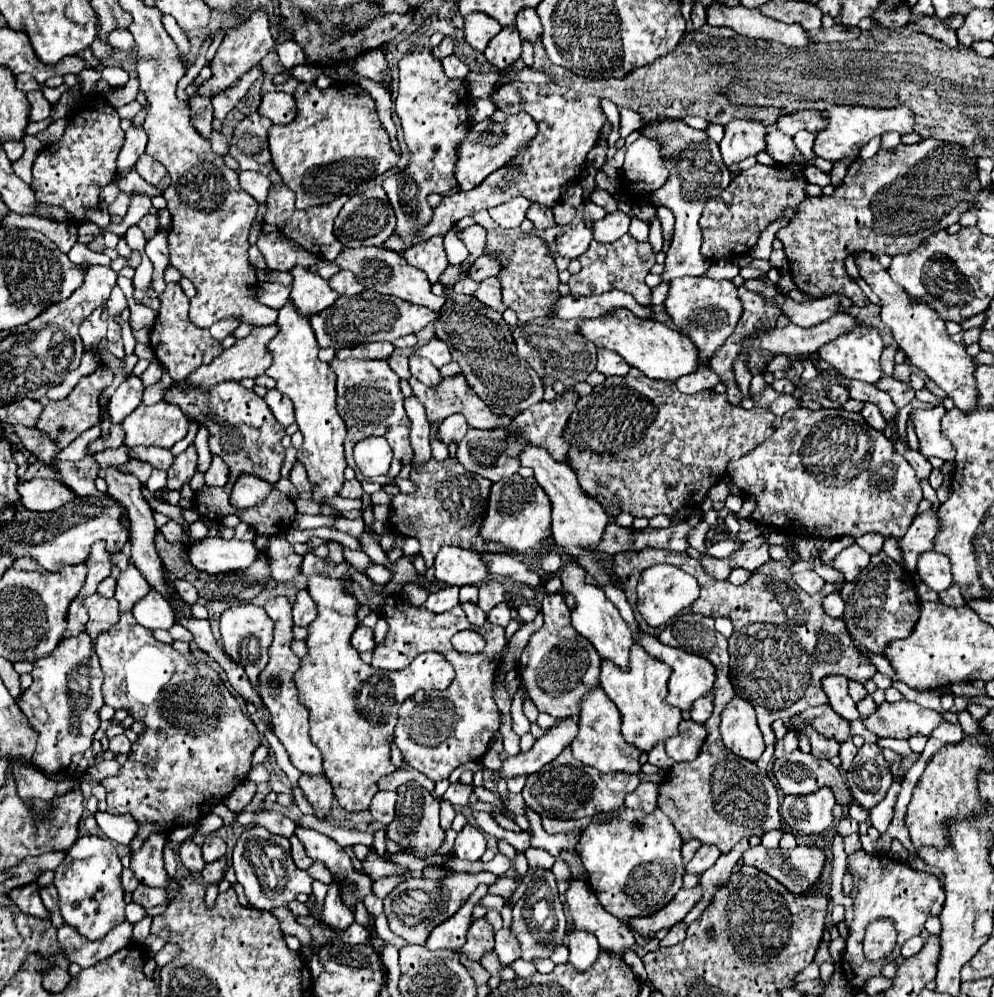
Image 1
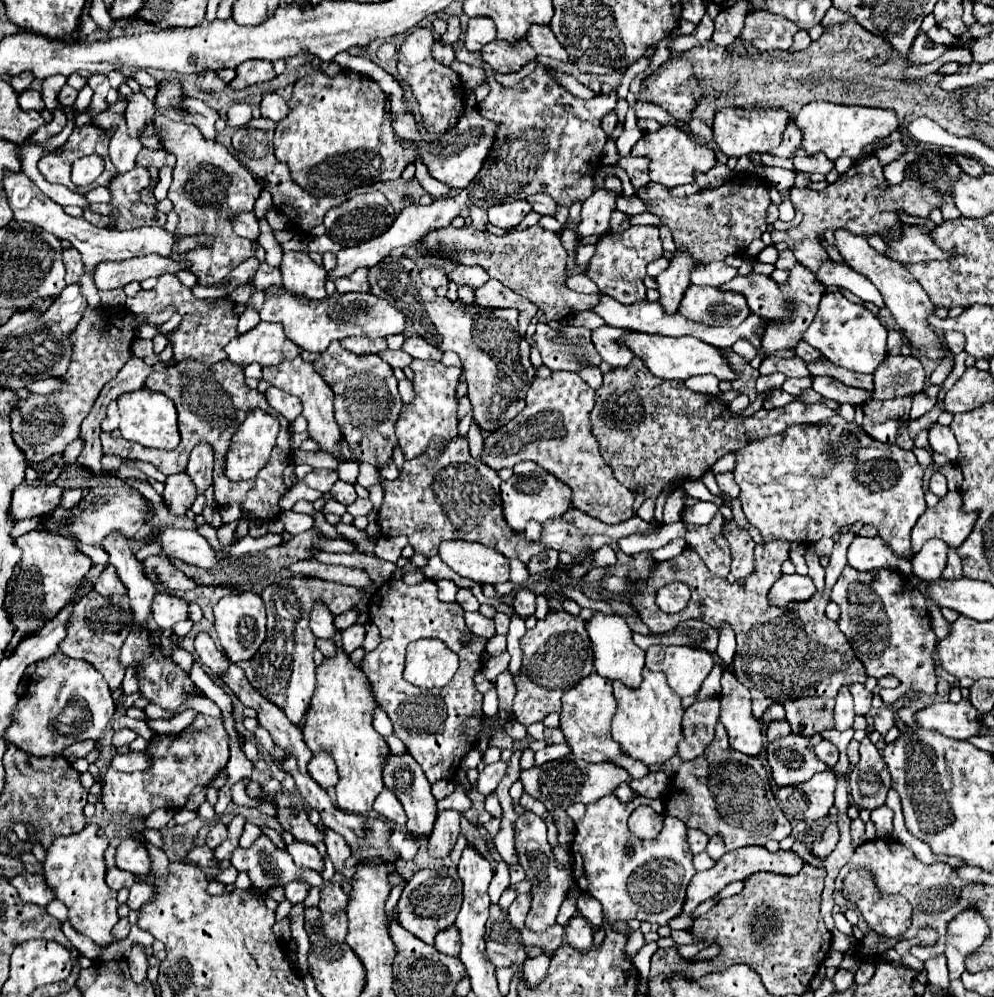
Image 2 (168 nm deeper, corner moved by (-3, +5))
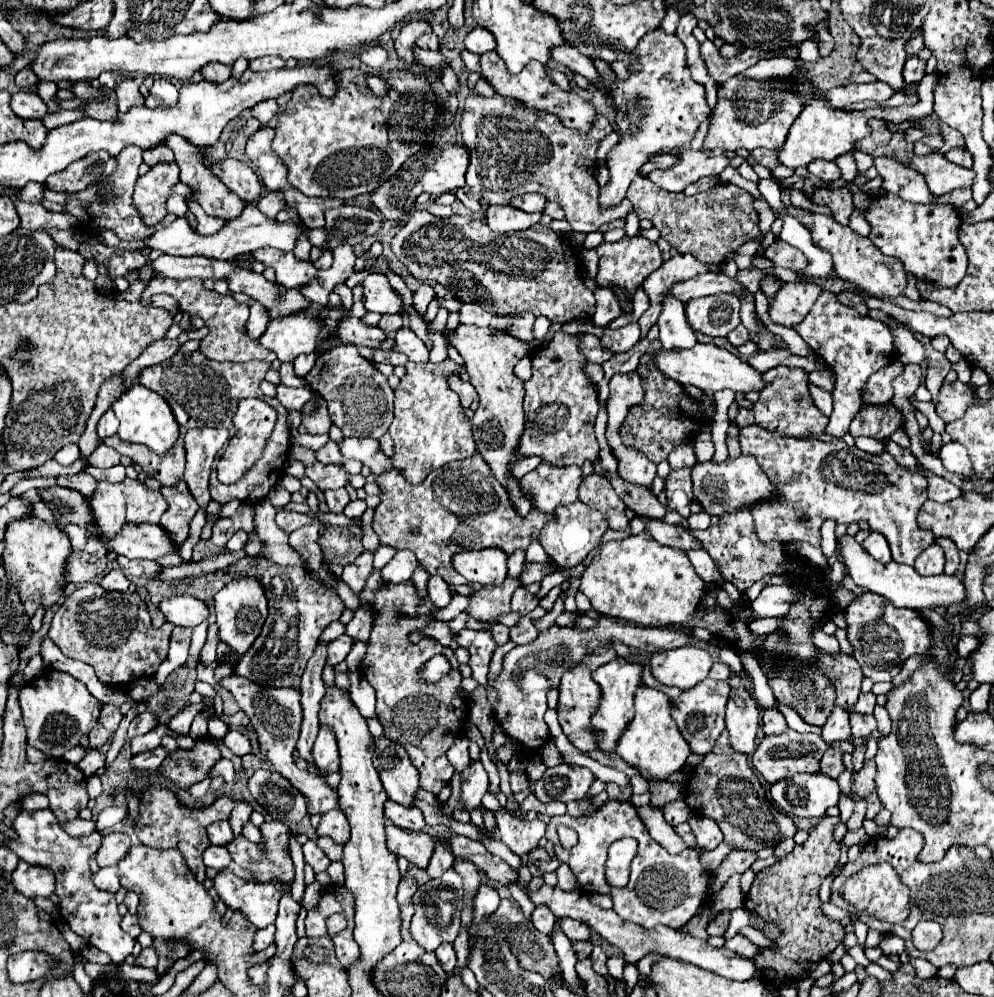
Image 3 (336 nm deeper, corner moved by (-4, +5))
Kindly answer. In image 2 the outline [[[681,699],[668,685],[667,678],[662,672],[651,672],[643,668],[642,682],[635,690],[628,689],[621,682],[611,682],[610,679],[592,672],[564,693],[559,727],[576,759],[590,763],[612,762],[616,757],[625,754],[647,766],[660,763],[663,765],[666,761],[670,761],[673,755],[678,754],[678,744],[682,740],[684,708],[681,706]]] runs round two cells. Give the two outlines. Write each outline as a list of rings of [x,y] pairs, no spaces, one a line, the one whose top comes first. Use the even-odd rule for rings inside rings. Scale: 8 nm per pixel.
[[[642,671],[642,682],[635,689],[628,689],[621,682],[612,681],[616,711],[610,725],[611,737],[620,745],[621,754],[632,757],[645,765],[658,765],[670,761],[678,754],[678,744],[682,740],[682,717],[684,708],[681,697],[668,685],[662,672]]]
[[[596,672],[590,673],[566,690],[561,701],[559,727],[563,731],[565,742],[571,746],[576,759],[590,763],[610,761],[621,756],[620,745],[613,740],[610,732],[612,715],[616,711],[616,699],[610,679]]]

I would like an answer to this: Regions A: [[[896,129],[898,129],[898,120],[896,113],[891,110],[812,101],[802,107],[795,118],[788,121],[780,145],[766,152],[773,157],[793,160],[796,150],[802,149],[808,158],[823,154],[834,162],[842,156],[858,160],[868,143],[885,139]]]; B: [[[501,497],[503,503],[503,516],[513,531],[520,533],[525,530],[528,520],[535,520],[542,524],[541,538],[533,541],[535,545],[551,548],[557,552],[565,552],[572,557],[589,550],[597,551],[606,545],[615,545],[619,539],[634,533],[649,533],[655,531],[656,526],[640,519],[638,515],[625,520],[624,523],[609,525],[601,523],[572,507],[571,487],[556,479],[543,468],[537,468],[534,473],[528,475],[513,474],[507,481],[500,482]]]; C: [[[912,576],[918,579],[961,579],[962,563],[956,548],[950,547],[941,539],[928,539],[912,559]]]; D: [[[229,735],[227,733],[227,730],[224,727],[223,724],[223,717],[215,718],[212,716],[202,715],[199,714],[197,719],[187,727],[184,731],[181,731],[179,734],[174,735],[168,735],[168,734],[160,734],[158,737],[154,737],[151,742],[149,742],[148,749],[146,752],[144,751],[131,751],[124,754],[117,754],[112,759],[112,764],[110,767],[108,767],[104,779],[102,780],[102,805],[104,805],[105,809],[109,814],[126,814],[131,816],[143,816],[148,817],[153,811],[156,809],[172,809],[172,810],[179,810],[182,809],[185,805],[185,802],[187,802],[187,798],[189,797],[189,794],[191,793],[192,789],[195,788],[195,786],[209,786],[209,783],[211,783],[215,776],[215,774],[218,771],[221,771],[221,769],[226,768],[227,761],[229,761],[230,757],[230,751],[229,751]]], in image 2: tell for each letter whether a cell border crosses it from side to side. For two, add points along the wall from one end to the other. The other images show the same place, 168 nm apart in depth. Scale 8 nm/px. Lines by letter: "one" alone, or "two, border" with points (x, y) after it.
A: two, border (792, 120), (794, 127), (800, 134), (800, 148)
B: two, border (571, 505), (564, 513), (548, 519), (542, 524)
C: two, border (948, 548), (946, 562), (940, 574), (941, 577)
D: two, border (147, 752), (151, 763), (142, 770), (116, 771), (112, 770), (110, 766)

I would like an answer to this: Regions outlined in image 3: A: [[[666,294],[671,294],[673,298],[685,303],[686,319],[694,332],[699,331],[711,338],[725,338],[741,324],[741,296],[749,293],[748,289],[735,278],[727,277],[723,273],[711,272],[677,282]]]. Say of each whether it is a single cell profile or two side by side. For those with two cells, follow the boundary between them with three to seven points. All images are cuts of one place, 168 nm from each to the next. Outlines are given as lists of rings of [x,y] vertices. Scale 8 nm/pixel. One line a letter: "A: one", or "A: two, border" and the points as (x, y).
A: two, border (740, 298), (736, 294), (724, 292), (704, 297), (694, 297), (687, 304)

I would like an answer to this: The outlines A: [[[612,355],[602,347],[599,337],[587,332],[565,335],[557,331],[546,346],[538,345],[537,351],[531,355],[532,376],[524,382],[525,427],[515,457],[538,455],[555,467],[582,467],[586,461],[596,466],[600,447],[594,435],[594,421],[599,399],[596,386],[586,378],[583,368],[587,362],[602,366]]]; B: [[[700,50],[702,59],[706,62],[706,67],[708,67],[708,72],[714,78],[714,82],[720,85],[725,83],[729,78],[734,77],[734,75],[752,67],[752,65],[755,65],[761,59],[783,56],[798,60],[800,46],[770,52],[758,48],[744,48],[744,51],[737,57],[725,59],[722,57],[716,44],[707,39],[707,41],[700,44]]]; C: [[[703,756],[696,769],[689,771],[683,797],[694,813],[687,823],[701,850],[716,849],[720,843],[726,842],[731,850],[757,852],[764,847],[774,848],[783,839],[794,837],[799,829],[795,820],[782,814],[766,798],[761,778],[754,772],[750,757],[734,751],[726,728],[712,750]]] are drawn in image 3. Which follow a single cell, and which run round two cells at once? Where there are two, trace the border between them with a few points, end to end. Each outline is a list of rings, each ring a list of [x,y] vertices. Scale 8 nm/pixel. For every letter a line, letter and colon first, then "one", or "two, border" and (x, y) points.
A: two, border (575, 335), (578, 351), (587, 361)
B: one
C: two, border (694, 813), (698, 812), (711, 818), (719, 827), (723, 841)

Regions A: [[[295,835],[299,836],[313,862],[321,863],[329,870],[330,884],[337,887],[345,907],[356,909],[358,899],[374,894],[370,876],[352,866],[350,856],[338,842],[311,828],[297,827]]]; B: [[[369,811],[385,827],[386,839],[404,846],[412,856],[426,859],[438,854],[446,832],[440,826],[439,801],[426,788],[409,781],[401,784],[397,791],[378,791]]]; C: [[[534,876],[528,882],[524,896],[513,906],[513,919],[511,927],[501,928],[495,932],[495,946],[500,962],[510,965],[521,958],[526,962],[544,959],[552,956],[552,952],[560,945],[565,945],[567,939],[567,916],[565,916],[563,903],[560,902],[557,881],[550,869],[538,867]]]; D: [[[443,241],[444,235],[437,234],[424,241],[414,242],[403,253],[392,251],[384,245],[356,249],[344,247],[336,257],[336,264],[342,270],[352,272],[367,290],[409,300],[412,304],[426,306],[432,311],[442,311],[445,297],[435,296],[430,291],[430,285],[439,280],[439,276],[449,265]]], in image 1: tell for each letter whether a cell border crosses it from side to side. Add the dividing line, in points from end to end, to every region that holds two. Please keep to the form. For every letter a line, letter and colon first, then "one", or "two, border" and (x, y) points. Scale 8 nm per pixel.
A: one
B: two, border (397, 791), (394, 816), (384, 826)
C: two, border (509, 928), (518, 944), (520, 957)
D: two, border (403, 253), (403, 257), (413, 267), (418, 267), (430, 283)

